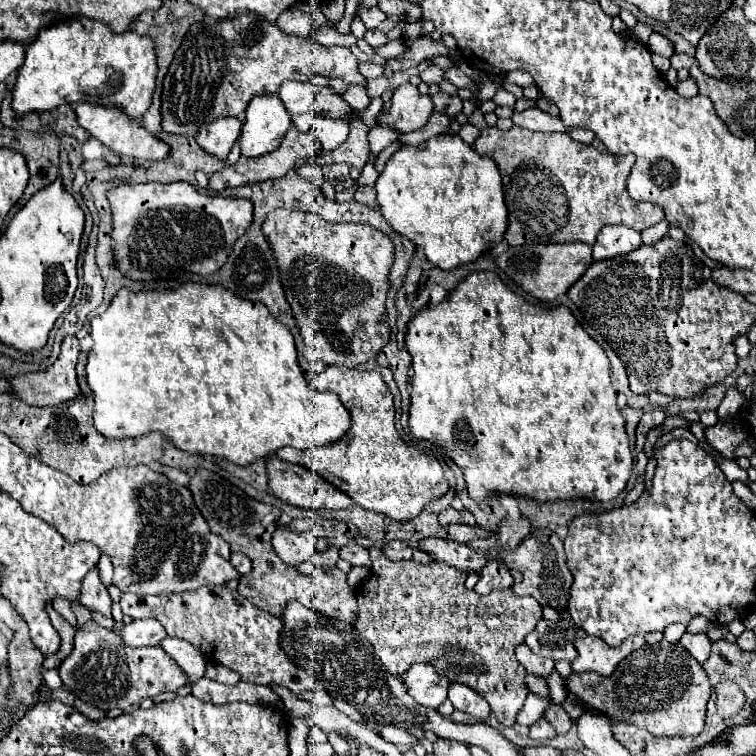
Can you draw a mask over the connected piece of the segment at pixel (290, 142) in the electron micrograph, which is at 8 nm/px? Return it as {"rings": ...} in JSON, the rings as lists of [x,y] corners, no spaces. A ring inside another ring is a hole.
{"rings":[[[289,128],[287,136],[283,138],[281,146],[275,152],[269,152],[259,158],[239,158],[239,162],[233,168],[225,166],[223,170],[211,174],[209,176],[209,190],[221,192],[225,188],[235,188],[235,186],[243,186],[243,184],[257,184],[257,182],[271,180],[271,178],[283,178],[295,164],[299,166],[303,160],[305,162],[313,160],[319,152],[321,152],[321,142],[313,132],[299,132],[297,128]]]}

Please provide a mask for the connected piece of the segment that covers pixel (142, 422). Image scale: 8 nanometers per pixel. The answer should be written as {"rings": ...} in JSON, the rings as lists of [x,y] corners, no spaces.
{"rings":[[[187,282],[179,286],[177,290],[165,290],[165,292],[129,292],[127,288],[121,288],[117,296],[113,298],[111,306],[97,318],[91,320],[91,336],[93,336],[93,348],[87,358],[87,384],[95,398],[95,428],[99,434],[111,440],[125,440],[125,438],[137,438],[149,432],[161,432],[167,440],[171,440],[173,446],[177,446],[183,452],[199,454],[199,456],[215,456],[223,458],[237,466],[249,466],[259,458],[267,458],[275,454],[279,448],[293,446],[299,450],[309,448],[321,448],[327,444],[333,444],[347,434],[351,426],[351,418],[347,408],[341,404],[339,396],[335,392],[317,392],[311,390],[307,384],[307,378],[297,362],[297,350],[291,332],[279,324],[263,304],[243,300],[235,294],[231,294],[223,286],[207,286],[207,284],[195,284]]]}

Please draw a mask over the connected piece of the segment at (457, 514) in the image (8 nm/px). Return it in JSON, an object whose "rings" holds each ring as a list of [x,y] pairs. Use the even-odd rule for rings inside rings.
{"rings":[[[447,508],[439,514],[439,524],[441,526],[449,526],[449,524],[469,524],[469,526],[477,526],[475,524],[475,516],[469,510],[455,510],[455,508]],[[467,512],[467,514],[465,514]]]}

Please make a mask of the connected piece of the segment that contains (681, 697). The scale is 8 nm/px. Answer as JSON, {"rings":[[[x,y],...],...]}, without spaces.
{"rings":[[[667,640],[655,646],[645,644],[631,652],[607,678],[597,672],[571,674],[567,688],[577,694],[587,708],[595,708],[605,716],[617,716],[655,736],[697,736],[703,730],[705,706],[711,694],[701,664],[683,646],[669,644]]]}

